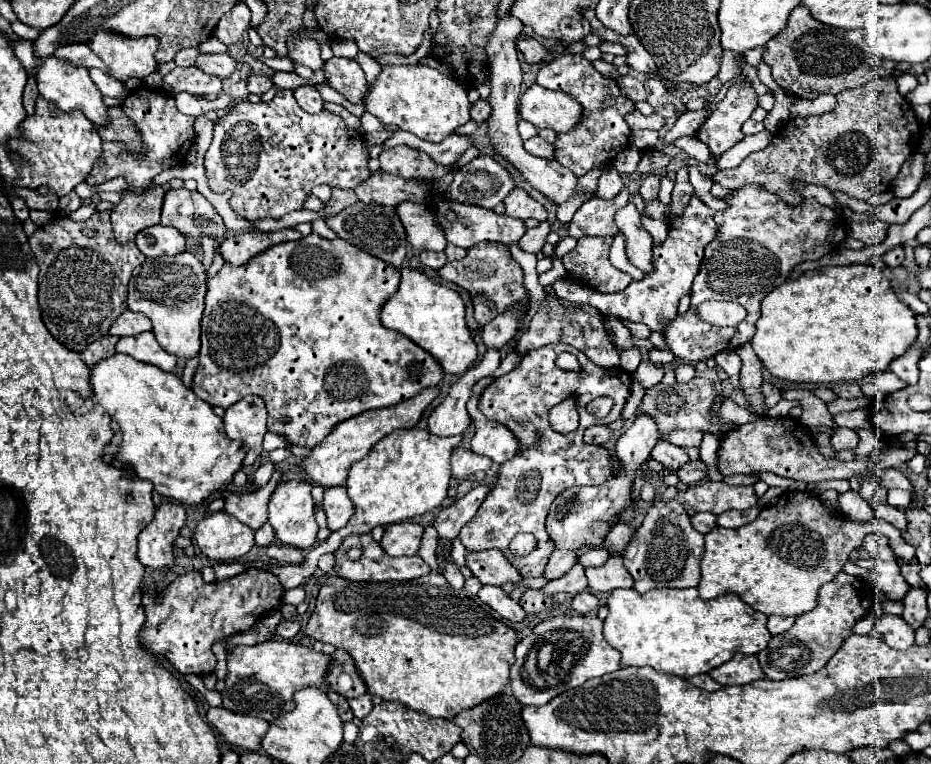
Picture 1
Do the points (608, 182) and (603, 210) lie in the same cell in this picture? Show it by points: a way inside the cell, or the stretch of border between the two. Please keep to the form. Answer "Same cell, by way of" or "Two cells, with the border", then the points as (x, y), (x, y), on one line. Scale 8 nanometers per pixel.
Two cells, with the border (593, 195), (595, 197), (598, 197), (599, 199), (614, 199), (626, 185)

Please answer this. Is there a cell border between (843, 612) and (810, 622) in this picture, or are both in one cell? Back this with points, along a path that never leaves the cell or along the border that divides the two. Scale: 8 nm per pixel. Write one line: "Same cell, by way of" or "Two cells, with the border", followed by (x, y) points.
Same cell, by way of (824, 616)

